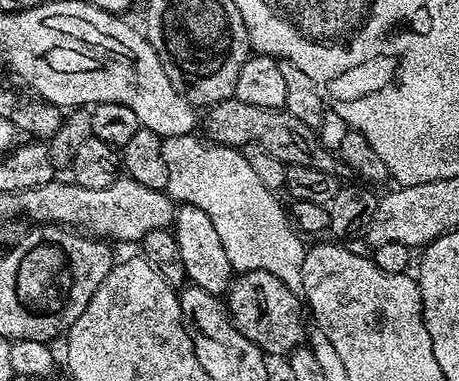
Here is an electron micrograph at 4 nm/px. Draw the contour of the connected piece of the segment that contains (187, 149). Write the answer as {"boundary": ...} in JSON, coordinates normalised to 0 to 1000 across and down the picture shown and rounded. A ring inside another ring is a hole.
{"boundary":[[[420,367],[353,370],[355,420],[368,433],[364,501],[388,533],[431,541],[460,567],[460,588],[468,588],[468,609],[486,630],[510,711],[590,714],[625,756],[654,764],[669,646],[656,638],[658,617],[643,601],[623,543],[619,551],[603,533],[606,512],[542,449],[542,433],[521,420],[510,386],[412,370]]]}

